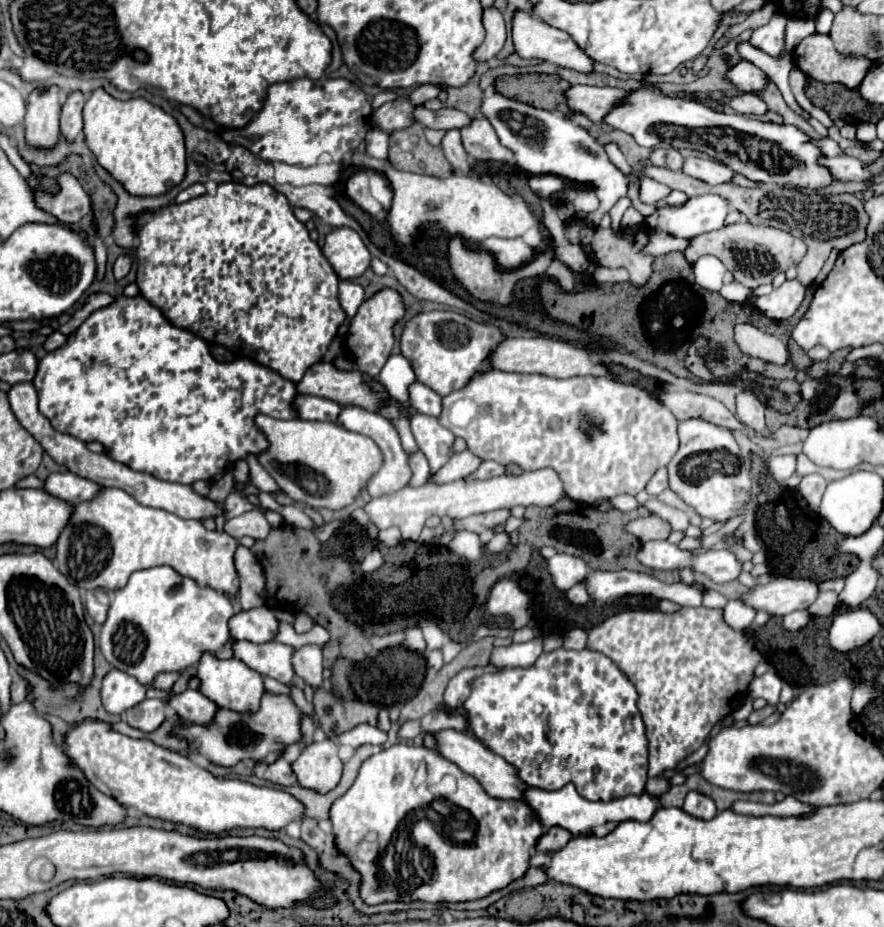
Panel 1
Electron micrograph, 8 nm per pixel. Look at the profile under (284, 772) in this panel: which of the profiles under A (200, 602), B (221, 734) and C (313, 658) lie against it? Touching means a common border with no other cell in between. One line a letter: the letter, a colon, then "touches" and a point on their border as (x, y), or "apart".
A: apart
B: touches (272, 758)
C: apart

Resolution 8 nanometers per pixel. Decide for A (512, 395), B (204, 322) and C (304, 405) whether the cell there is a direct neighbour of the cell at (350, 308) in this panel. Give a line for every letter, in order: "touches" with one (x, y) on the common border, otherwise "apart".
A: apart
B: touches (340, 307)
C: apart

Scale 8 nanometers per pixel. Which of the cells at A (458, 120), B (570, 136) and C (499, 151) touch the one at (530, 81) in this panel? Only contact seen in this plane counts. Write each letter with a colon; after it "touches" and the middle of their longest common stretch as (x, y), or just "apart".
A: apart
B: touches (527, 103)
C: apart

